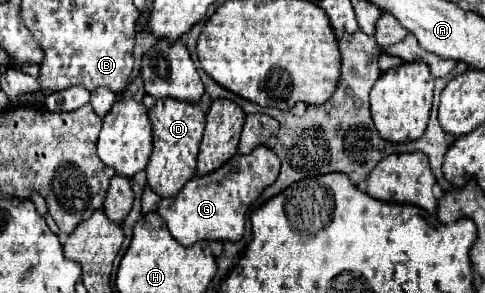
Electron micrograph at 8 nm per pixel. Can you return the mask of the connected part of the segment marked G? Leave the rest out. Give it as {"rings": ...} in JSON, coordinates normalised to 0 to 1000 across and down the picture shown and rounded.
{"rings":[[[528,502],[515,529],[487,522],[441,590],[421,604],[396,604],[384,638],[363,666],[334,679],[326,734],[342,754],[351,795],[367,829],[392,843],[412,816],[491,823],[503,788],[503,741],[511,706],[536,672],[544,638],[569,618],[577,590],[577,543],[553,502]]]}

